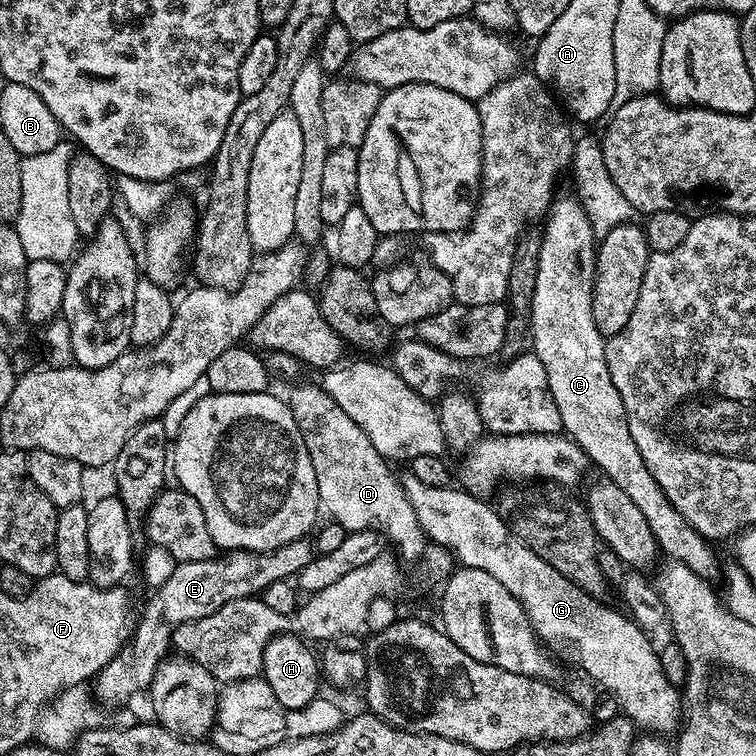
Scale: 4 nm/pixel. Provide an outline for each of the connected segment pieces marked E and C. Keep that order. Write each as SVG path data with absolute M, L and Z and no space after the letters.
M305 538L290 542L273 552L232 550L211 560L177 563L170 578L151 593L153 596L144 608L144 617L141 620L139 617L130 640L132 652L121 650L94 678L95 699L105 709L108 707L116 710L127 705L131 696L138 695L143 688L144 691L151 689L156 669L166 656L163 640L168 624L169 628L177 624L189 624L198 618L204 618L206 614L217 612L226 606L226 602L255 597L274 582L295 577L312 561L313 555L313 541Z
M557 195L543 221L540 257L538 258L537 282L534 285L532 300L532 344L531 351L546 366L546 382L550 386L550 394L554 398L554 406L558 406L560 427L568 439L584 451L585 456L593 465L601 468L603 475L618 490L623 490L642 510L642 518L650 526L656 539L656 547L665 552L668 560L676 560L679 564L690 566L694 574L704 580L716 582L722 576L722 561L716 557L713 545L702 533L690 526L676 507L668 503L664 491L654 482L650 470L646 470L646 462L642 462L642 454L638 454L638 446L634 438L630 438L630 428L626 422L626 410L622 406L622 398L618 388L614 386L614 378L610 378L610 368L606 366L606 338L594 326L592 313L592 295L594 294L594 270L596 269L596 246L598 237L590 226L590 218L586 218L586 210L580 205L575 195Z

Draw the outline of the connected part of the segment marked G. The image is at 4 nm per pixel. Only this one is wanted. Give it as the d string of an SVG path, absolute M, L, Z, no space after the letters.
M410 474L403 477L402 487L404 497L410 502L425 537L433 545L447 548L457 565L474 570L486 570L486 574L491 574L498 582L502 582L502 586L506 586L506 590L510 590L510 594L518 598L541 645L547 646L553 653L561 652L568 660L576 659L580 663L581 670L590 679L597 680L620 703L619 711L627 716L633 725L640 727L641 724L644 727L641 729L652 734L668 734L664 732L677 731L682 720L681 689L677 685L675 688L668 681L659 654L652 649L651 642L644 637L647 636L645 629L641 628L635 620L629 618L623 611L620 613L607 608L607 603L595 600L593 596L583 592L577 584L570 582L570 578L558 574L558 570L554 570L550 562L538 558L538 554L534 554L534 550L530 550L526 542L522 542L514 535L512 527L501 518L499 511L493 505L492 508L488 505L487 499L471 496L460 486L446 488L425 486Z

